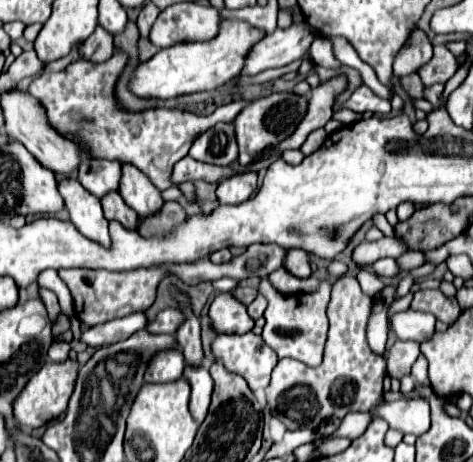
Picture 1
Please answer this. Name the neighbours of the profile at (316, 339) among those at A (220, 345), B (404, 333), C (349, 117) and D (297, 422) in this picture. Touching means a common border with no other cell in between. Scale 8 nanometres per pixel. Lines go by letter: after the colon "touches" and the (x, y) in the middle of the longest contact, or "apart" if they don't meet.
A: touches (269, 346)
B: apart
C: apart
D: touches (325, 339)

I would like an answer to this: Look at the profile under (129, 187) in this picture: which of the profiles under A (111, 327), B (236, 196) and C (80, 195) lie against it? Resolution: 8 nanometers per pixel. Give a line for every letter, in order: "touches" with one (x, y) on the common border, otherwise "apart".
A: apart
B: apart
C: apart

